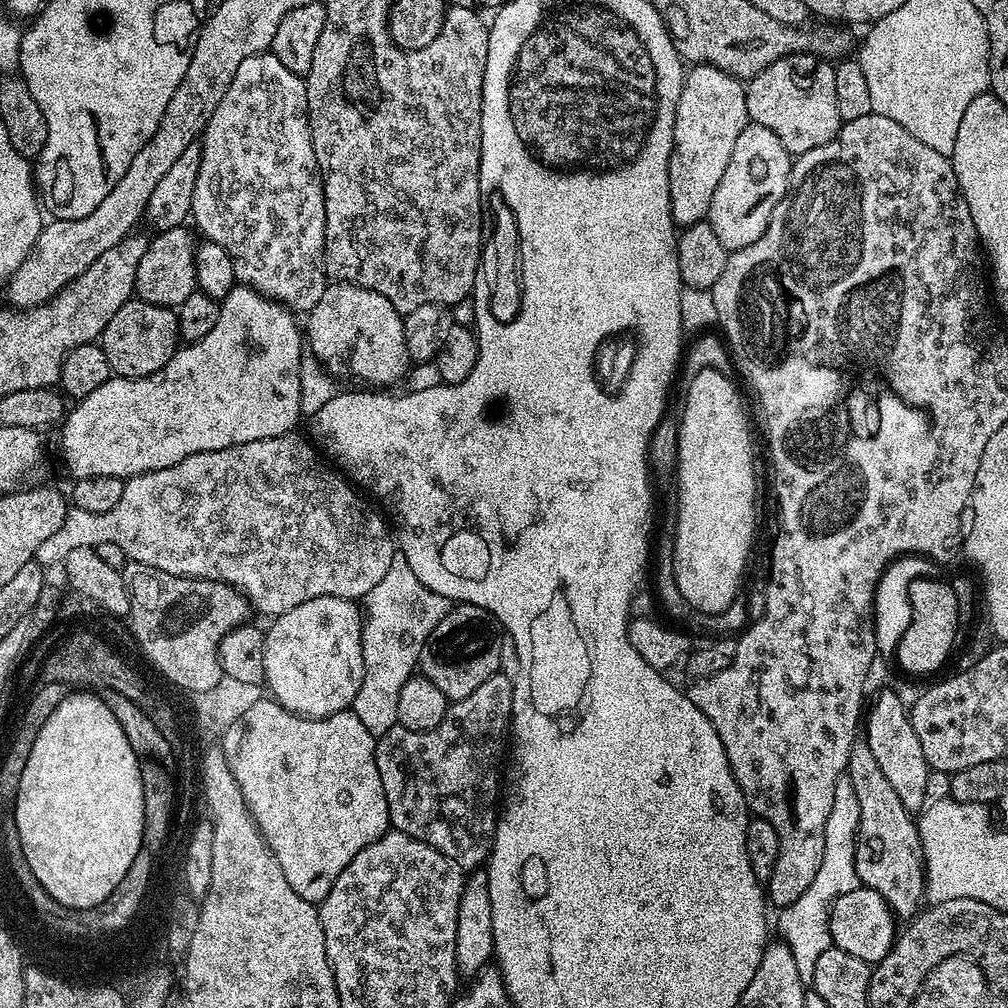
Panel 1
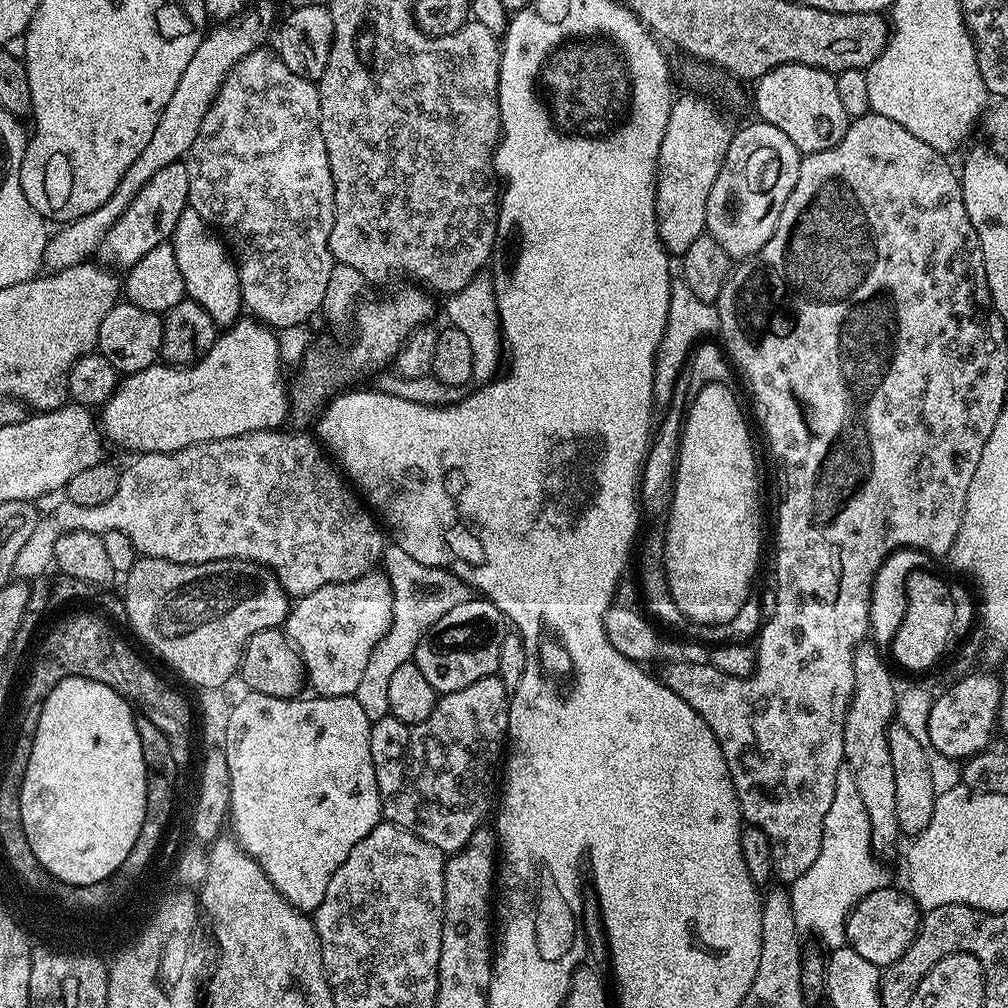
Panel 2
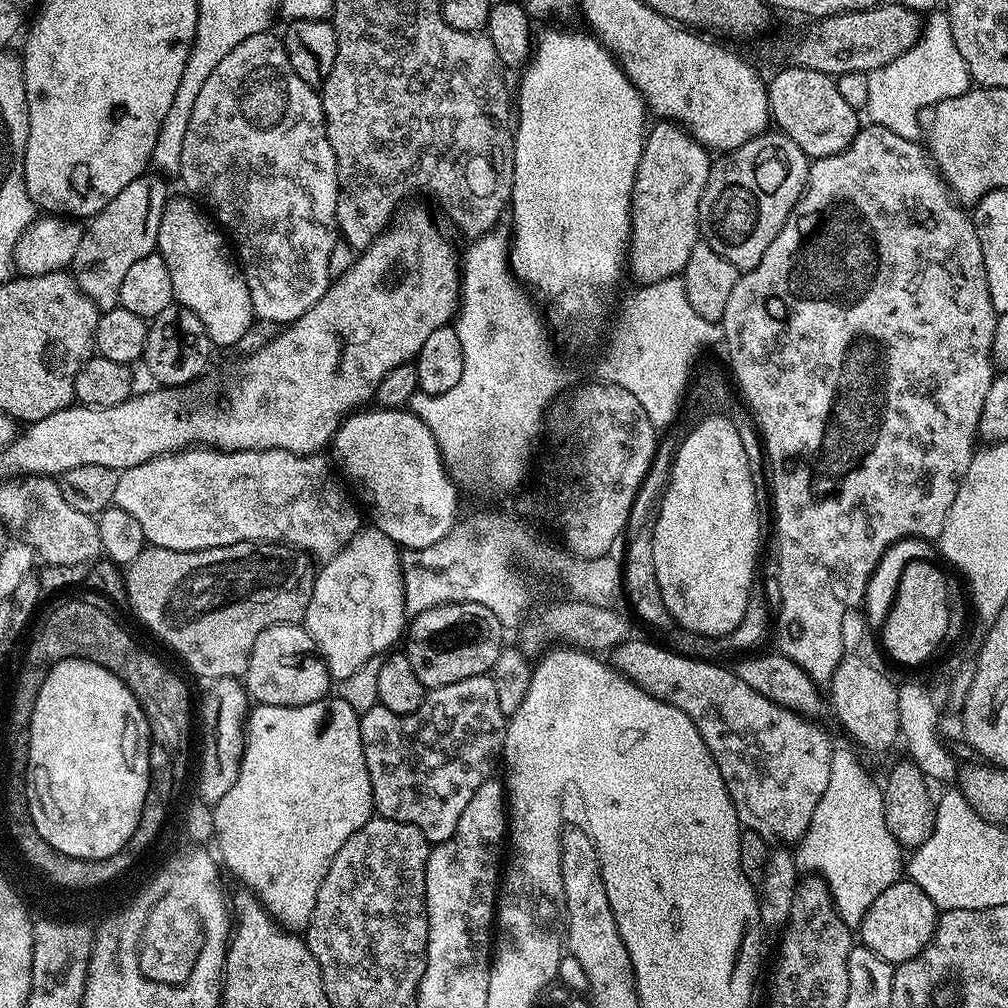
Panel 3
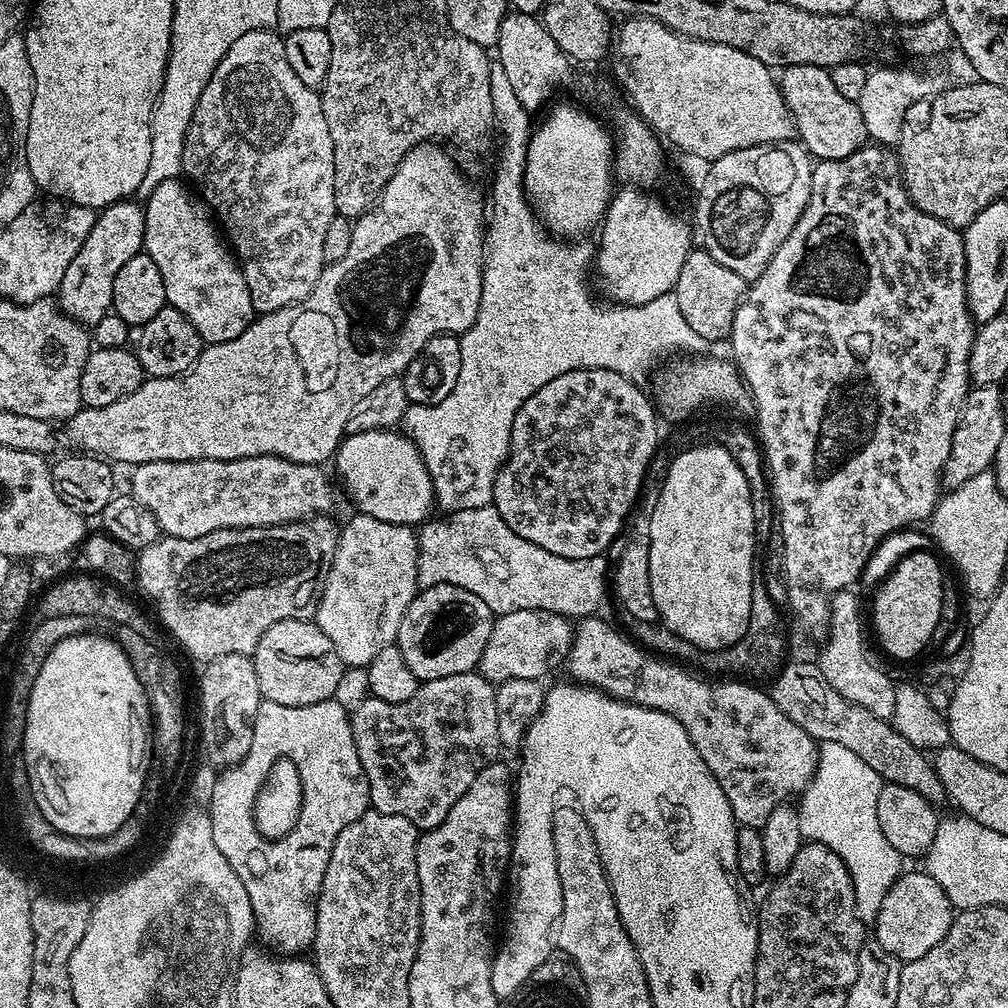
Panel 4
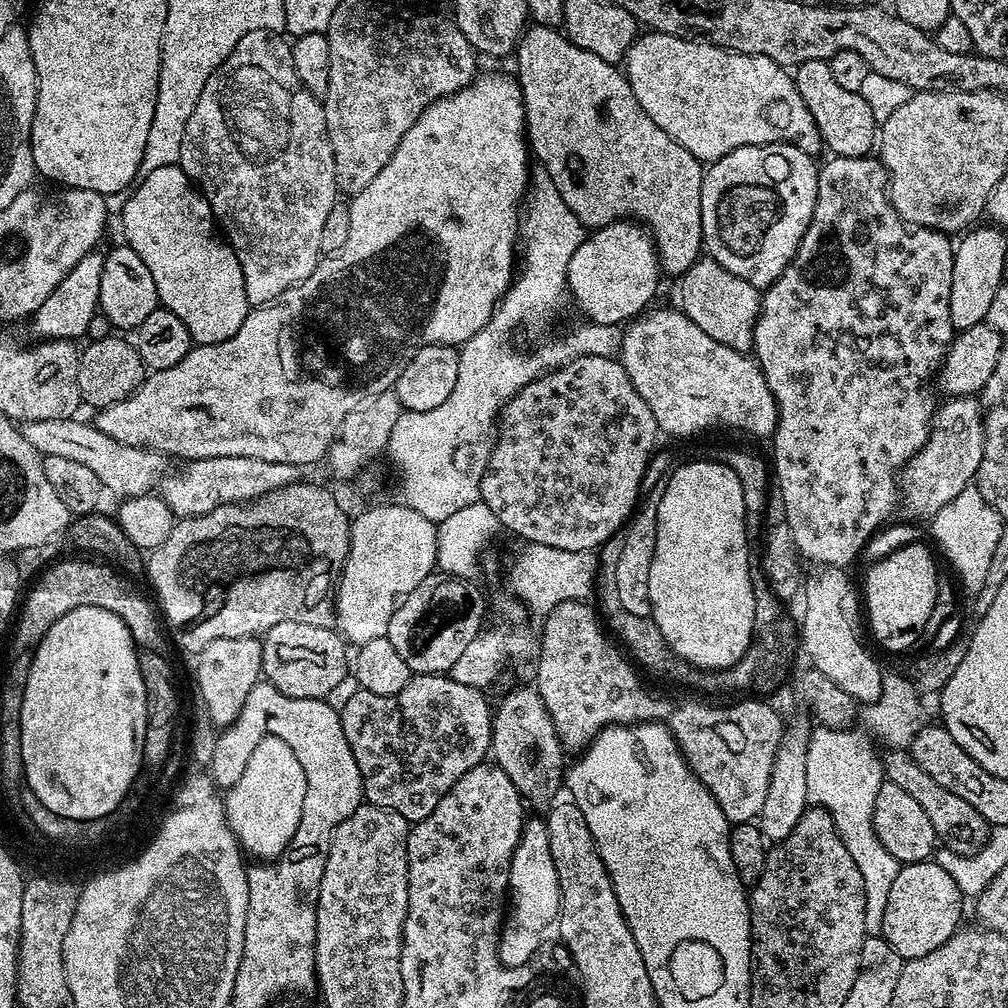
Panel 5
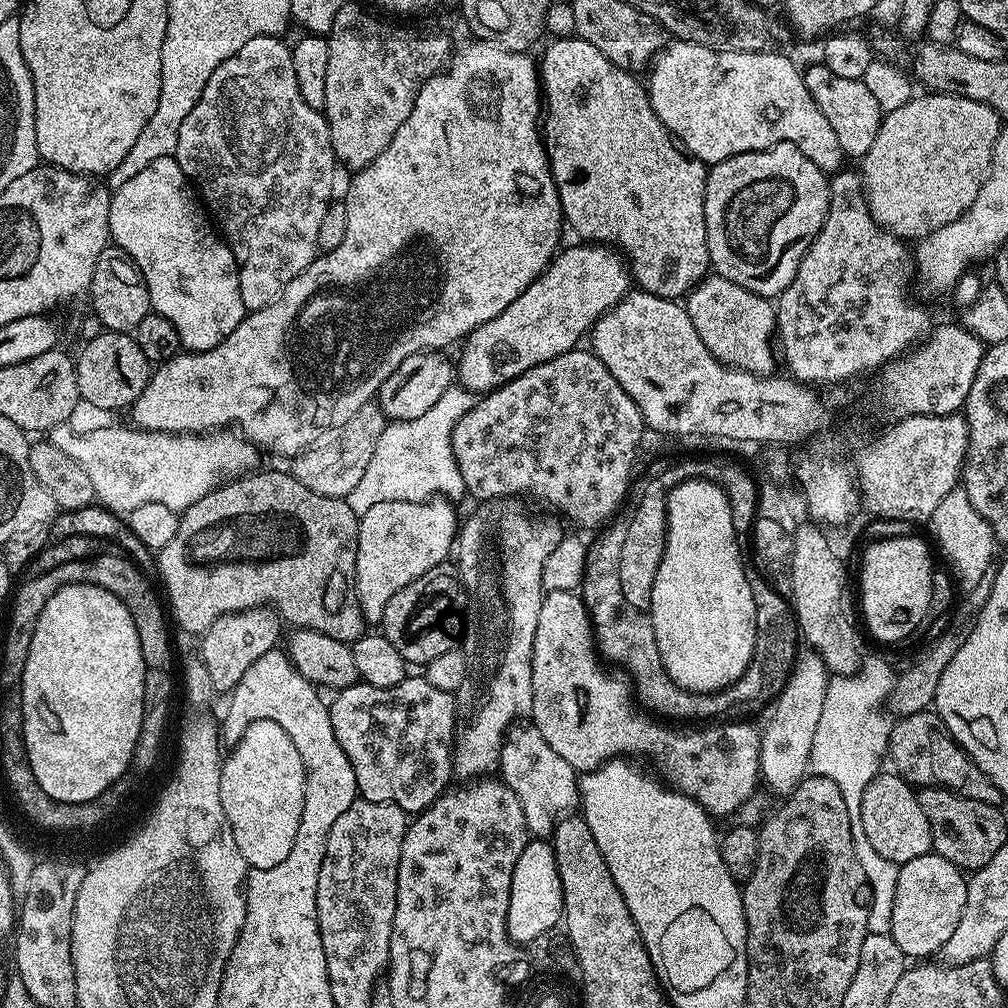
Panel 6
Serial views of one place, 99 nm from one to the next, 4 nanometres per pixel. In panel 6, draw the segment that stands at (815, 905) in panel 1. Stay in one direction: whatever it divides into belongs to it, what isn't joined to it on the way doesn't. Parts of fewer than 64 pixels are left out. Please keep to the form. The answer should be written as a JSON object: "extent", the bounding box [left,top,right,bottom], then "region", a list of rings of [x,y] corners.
{"extent":[810,672,898,934],"region":[[[858,672],[844,676],[844,684],[840,684],[840,696],[836,696],[836,700],[828,700],[828,712],[824,712],[824,724],[832,724],[832,728],[824,728],[820,736],[814,736],[810,761],[811,771],[815,775],[830,778],[830,782],[838,786],[842,802],[846,802],[848,816],[853,820],[852,845],[870,892],[872,888],[872,904],[870,900],[867,910],[868,931],[874,934],[889,934],[892,931],[892,907],[894,886],[898,886],[898,867],[882,858],[882,854],[878,854],[874,846],[870,846],[859,818],[862,794],[866,794],[866,786],[870,786],[873,778],[881,775],[880,763],[885,763],[888,755],[888,739],[892,733],[893,721],[888,720],[886,713],[876,709],[876,704],[883,705],[888,699],[884,694],[884,680],[880,680],[880,684],[872,684],[872,676],[862,676]]]}

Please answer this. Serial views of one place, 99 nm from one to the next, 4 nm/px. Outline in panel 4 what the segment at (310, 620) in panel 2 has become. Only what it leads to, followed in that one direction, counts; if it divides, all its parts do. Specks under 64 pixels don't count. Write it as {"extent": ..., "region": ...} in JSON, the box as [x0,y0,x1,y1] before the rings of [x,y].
{"extent":[314,514,420,668],"region":[[[363,514],[353,517],[340,533],[314,623],[334,642],[347,667],[362,668],[382,646],[396,642],[402,614],[418,591],[416,559],[420,549],[417,533],[407,524],[391,524]]]}

